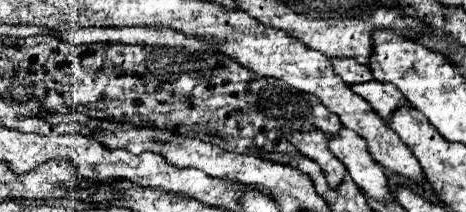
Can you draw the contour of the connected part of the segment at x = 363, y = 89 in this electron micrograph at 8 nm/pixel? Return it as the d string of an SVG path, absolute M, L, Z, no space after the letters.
M371 80L365 84L353 84L351 88L359 96L363 96L385 122L389 122L393 112L397 112L397 108L401 104L405 104L405 98L401 96L401 92L393 84L383 84L383 82Z

